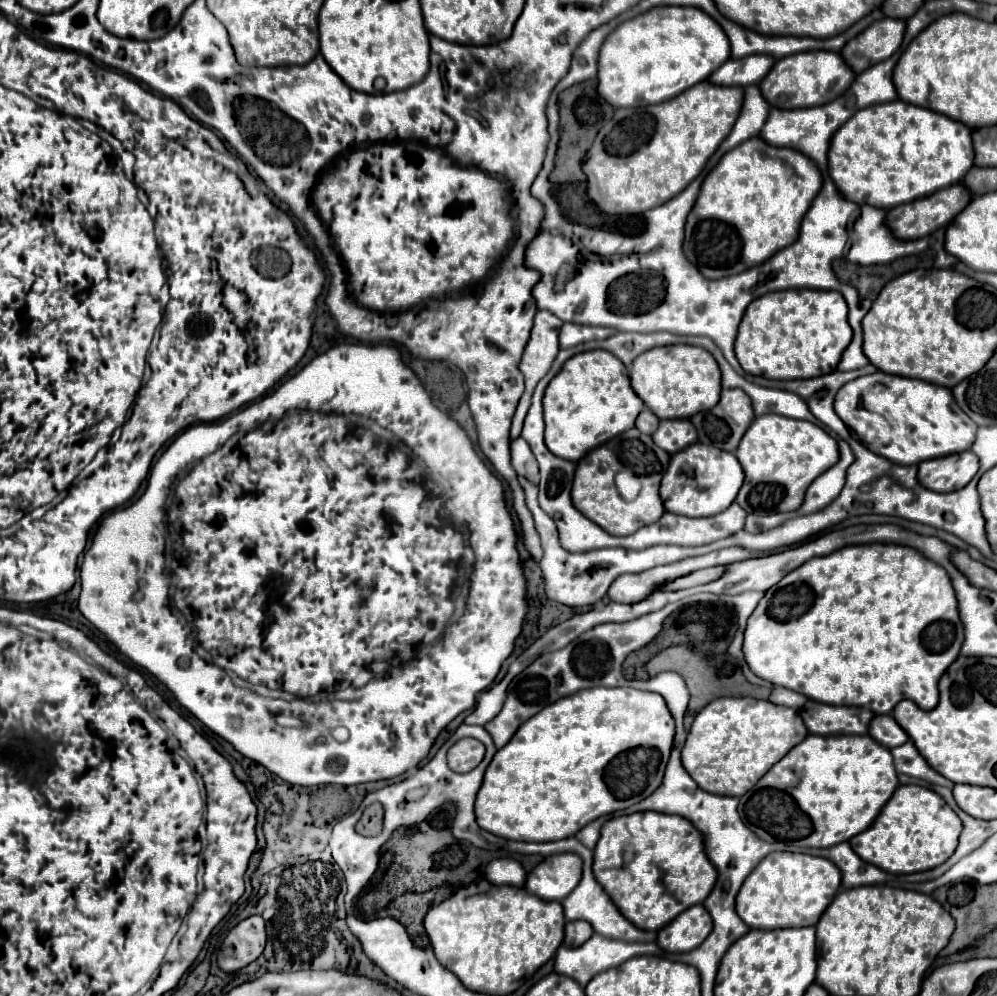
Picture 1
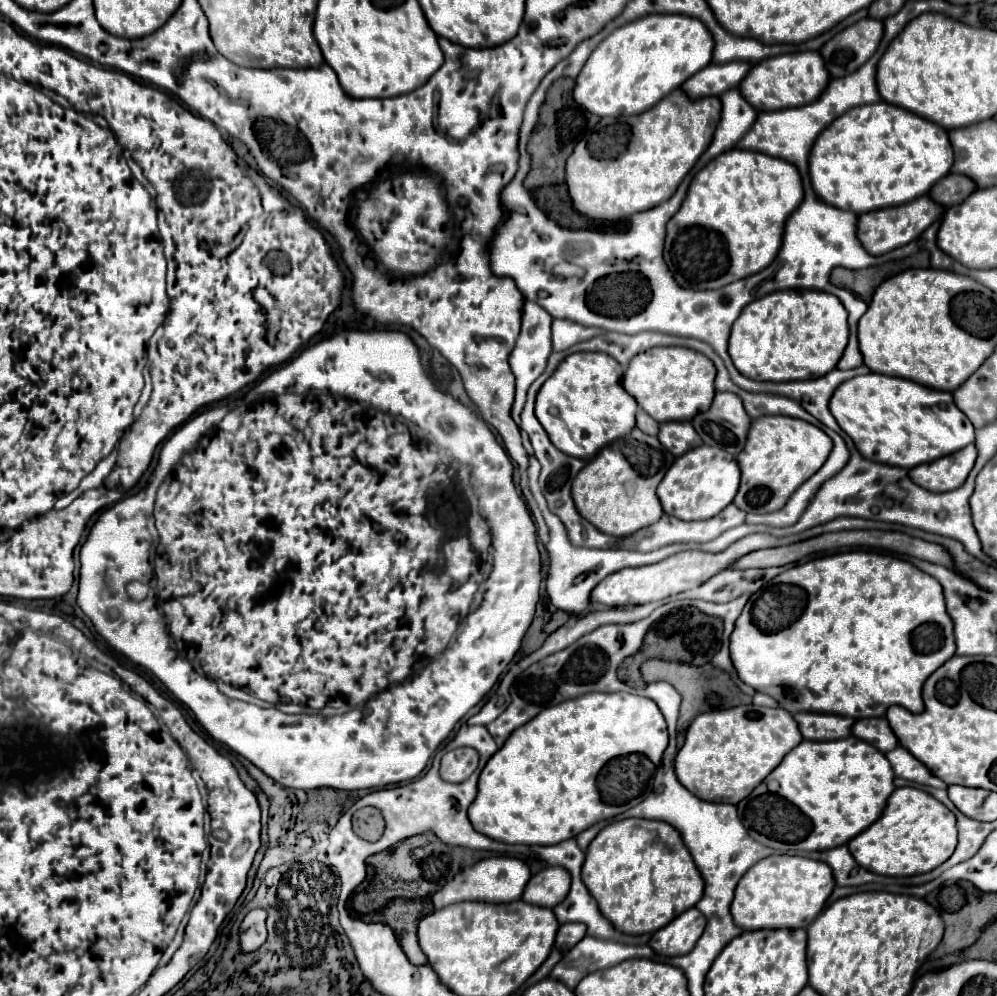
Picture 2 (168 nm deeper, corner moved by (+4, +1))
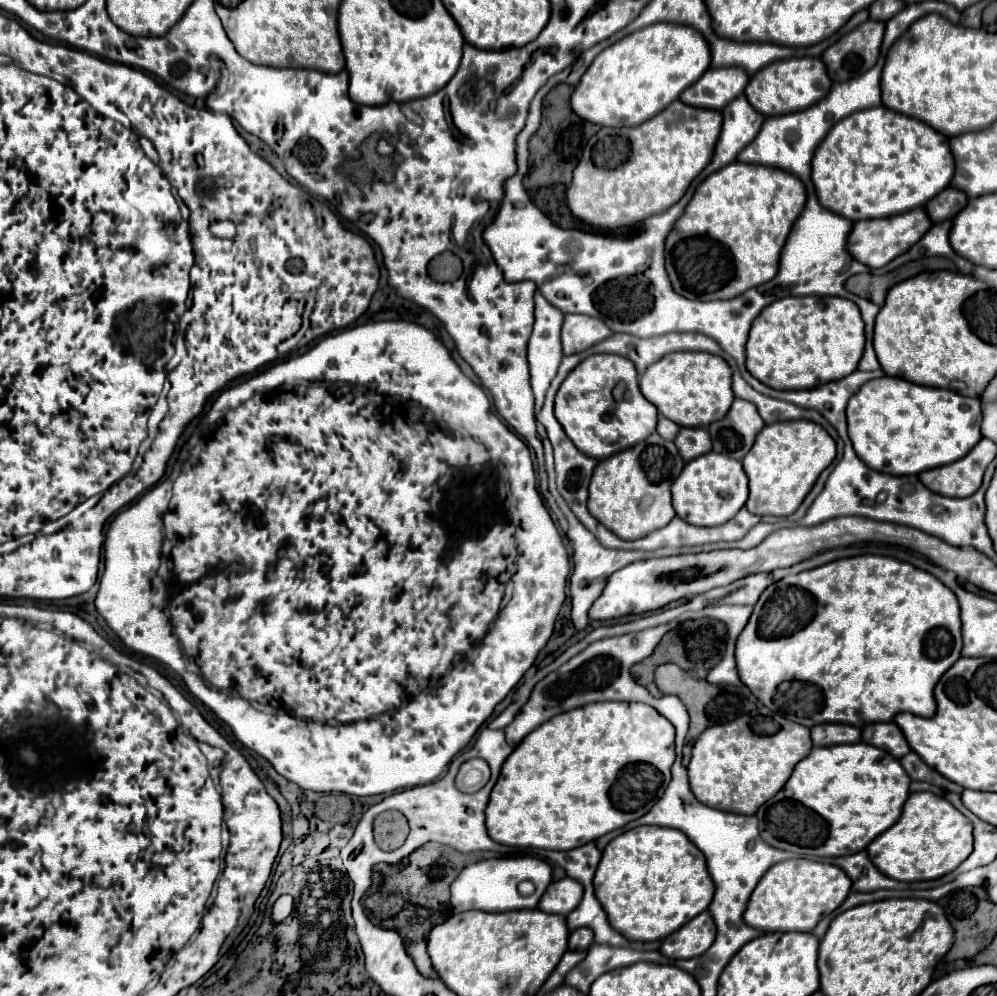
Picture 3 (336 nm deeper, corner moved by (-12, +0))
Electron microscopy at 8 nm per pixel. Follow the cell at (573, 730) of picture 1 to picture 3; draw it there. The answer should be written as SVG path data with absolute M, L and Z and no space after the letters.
M600 702L562 712L530 732L508 756L492 788L486 826L494 842L572 850L644 816L664 794L674 762L674 728L652 706L640 702Z

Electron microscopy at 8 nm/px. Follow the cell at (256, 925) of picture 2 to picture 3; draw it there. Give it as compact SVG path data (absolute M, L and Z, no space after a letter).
M288 894L280 896L280 898L276 900L274 908L272 908L272 920L274 920L274 922L282 922L282 920L292 912L292 904L294 904L294 898L292 898L292 896L288 896Z

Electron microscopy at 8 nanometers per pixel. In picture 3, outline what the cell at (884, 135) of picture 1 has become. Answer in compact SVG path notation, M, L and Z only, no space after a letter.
M886 106L868 108L840 120L812 158L812 182L818 202L852 222L888 218L924 206L948 188L952 174L954 158L948 138L928 124Z

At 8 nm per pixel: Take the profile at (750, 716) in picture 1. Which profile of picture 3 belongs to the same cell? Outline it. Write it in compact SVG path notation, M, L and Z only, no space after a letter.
M776 712L772 715L771 718L779 725L778 732L772 736L758 736L766 734L766 716L752 716L750 726L748 718L750 716L744 714L732 722L704 730L692 748L692 760L688 764L690 788L698 802L722 812L736 812L744 816L756 814L768 798L780 792L794 766L812 750L810 730L788 720L783 714Z

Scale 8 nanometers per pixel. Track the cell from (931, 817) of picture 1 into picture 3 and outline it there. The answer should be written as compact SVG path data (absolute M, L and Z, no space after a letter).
M914 792L908 796L900 820L866 850L874 866L894 880L936 880L956 870L972 854L973 826L948 800L932 792Z

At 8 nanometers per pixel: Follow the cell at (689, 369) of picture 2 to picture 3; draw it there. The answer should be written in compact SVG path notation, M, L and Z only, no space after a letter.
M674 352L652 364L642 374L640 392L662 416L672 418L678 426L708 426L724 418L734 402L732 370L726 360L708 352Z

